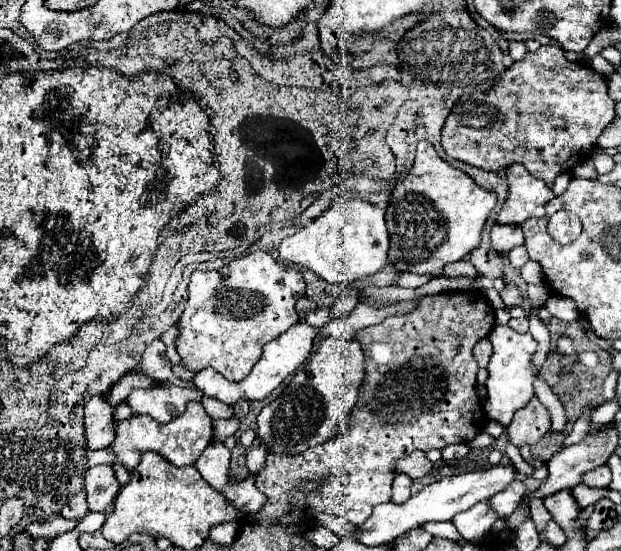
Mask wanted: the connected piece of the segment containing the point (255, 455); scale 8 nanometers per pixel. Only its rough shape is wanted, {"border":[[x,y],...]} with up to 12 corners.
{"border":[[261,443],[247,453],[247,467],[253,475],[263,467],[267,447]]}

